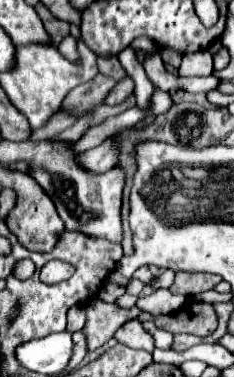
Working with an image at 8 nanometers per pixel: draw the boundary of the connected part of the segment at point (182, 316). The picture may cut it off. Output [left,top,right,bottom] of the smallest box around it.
[140,300,218,336]

